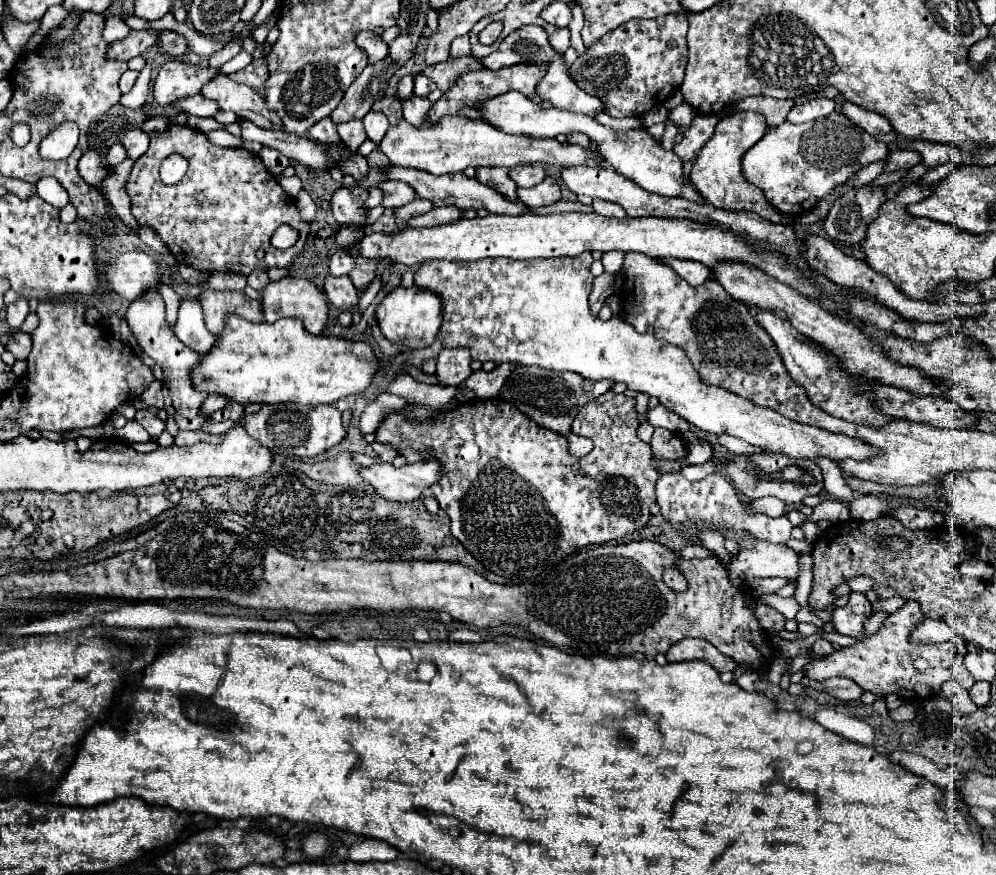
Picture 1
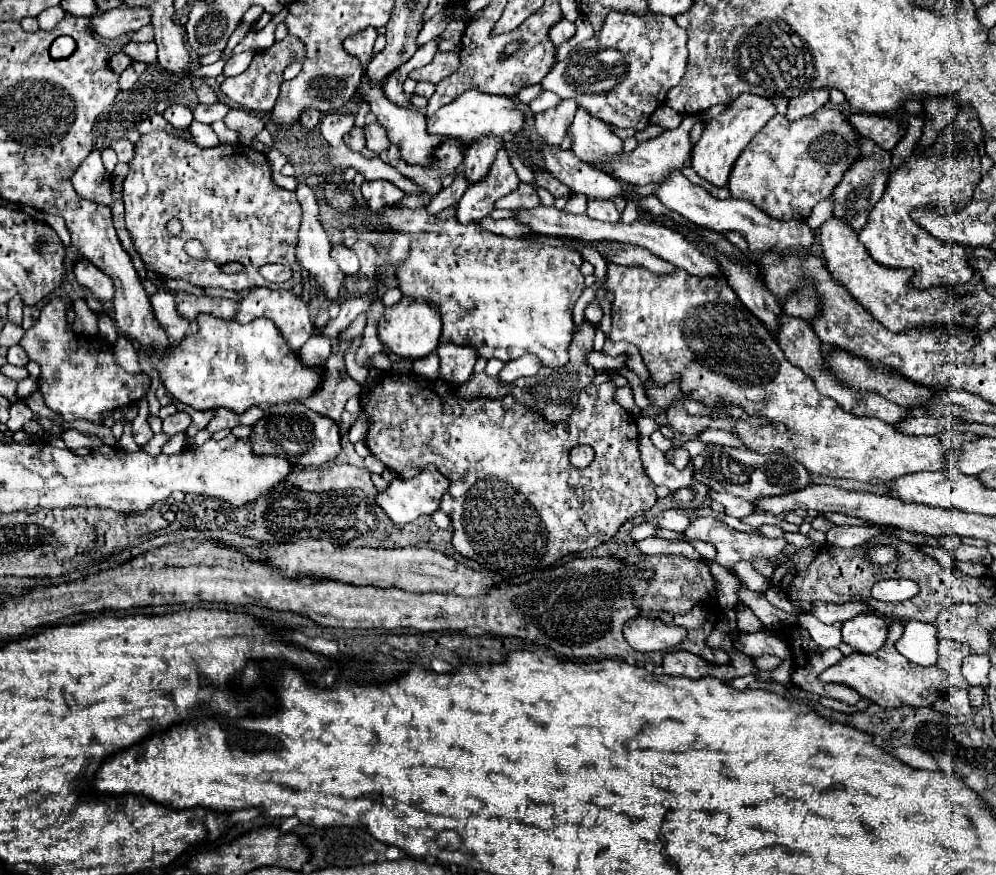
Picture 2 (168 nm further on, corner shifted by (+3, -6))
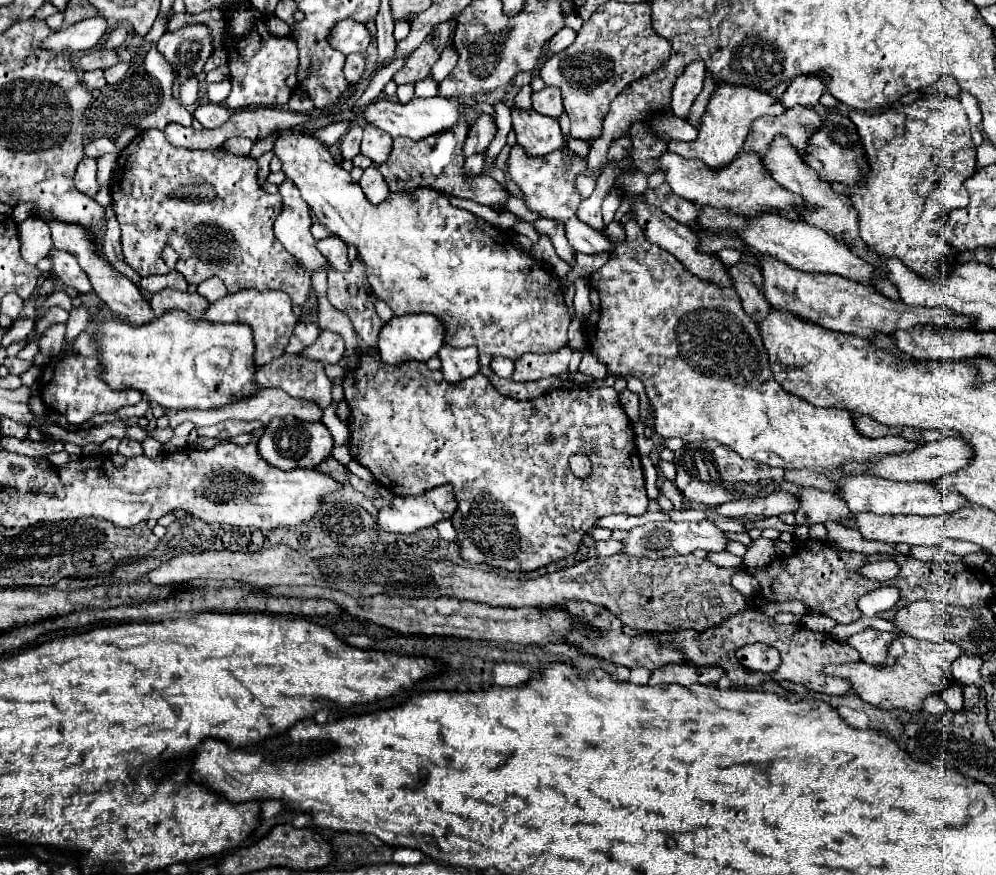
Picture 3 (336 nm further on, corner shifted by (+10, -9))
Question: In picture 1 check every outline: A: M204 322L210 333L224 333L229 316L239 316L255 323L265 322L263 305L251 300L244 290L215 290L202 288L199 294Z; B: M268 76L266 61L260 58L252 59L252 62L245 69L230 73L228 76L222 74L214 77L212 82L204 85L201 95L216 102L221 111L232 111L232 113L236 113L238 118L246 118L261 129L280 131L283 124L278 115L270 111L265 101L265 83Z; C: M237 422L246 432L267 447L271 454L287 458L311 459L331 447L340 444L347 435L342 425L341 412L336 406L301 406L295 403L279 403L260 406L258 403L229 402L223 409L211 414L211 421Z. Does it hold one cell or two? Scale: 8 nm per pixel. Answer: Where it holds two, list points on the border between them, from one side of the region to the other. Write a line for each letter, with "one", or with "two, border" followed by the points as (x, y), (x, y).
A: one
B: two, border (227, 77), (235, 82), (247, 84), (264, 96)
C: two, border (261, 406), (257, 411), (246, 414), (238, 423)

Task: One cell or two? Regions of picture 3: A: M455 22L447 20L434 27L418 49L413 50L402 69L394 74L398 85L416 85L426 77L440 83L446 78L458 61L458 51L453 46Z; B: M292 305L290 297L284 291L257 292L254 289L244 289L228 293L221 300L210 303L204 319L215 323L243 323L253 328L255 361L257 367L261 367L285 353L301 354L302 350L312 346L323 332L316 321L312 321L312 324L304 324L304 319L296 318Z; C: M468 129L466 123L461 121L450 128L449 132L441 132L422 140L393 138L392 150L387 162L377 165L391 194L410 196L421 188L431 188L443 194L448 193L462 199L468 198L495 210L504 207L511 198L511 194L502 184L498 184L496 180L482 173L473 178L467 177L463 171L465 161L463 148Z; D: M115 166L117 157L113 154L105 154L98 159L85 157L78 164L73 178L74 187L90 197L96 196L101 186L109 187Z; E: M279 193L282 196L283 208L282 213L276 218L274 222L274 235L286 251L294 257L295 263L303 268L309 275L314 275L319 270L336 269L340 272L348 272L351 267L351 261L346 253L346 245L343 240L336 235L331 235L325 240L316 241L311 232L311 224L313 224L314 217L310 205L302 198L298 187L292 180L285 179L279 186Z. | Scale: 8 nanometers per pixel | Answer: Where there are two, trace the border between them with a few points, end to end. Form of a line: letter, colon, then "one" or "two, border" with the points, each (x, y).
A: two, border (451, 44), (440, 53), (437, 60), (431, 66), (429, 76)
B: two, border (300, 320), (285, 345), (285, 352)
C: one
D: two, border (97, 159), (96, 178), (101, 185)
E: two, border (317, 241), (317, 250), (329, 262), (331, 268)

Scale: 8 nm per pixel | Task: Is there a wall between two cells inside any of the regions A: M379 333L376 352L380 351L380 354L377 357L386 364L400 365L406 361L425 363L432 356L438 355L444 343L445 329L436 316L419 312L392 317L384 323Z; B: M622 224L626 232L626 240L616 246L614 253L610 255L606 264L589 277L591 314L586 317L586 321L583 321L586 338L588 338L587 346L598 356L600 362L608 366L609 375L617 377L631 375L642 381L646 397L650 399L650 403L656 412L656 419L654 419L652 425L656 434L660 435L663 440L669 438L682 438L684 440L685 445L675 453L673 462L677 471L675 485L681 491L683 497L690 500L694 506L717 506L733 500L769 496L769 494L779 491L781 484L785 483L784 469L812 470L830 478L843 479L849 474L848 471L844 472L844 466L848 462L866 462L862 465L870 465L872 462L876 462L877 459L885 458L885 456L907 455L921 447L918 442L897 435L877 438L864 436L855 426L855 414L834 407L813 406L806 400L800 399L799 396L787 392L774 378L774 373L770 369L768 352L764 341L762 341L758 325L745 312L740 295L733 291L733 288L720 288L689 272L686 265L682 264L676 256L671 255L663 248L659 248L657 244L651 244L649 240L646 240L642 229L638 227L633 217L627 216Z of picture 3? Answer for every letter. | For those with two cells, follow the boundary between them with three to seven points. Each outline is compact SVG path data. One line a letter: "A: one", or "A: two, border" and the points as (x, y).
A: one
B: two, border (685, 443), (715, 439), (745, 459), (753, 459), (783, 469)

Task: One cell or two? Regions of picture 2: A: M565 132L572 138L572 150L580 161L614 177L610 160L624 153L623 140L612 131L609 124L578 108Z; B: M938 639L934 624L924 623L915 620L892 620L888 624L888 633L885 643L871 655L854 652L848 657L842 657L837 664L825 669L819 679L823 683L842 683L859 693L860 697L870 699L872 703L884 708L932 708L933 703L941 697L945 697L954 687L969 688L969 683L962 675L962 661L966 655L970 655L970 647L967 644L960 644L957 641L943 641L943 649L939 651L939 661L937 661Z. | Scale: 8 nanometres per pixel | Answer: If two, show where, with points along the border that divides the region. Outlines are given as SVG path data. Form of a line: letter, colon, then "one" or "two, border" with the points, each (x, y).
A: one
B: two, border (904, 620), (902, 632), (895, 643), (895, 647), (915, 663), (927, 665), (936, 661)

